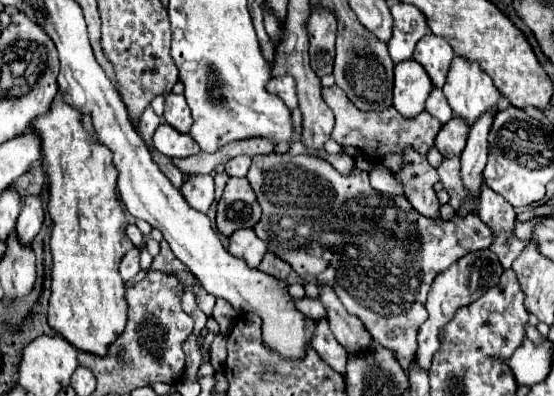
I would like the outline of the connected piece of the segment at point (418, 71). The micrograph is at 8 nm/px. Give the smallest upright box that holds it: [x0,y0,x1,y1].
[394,60,434,116]

